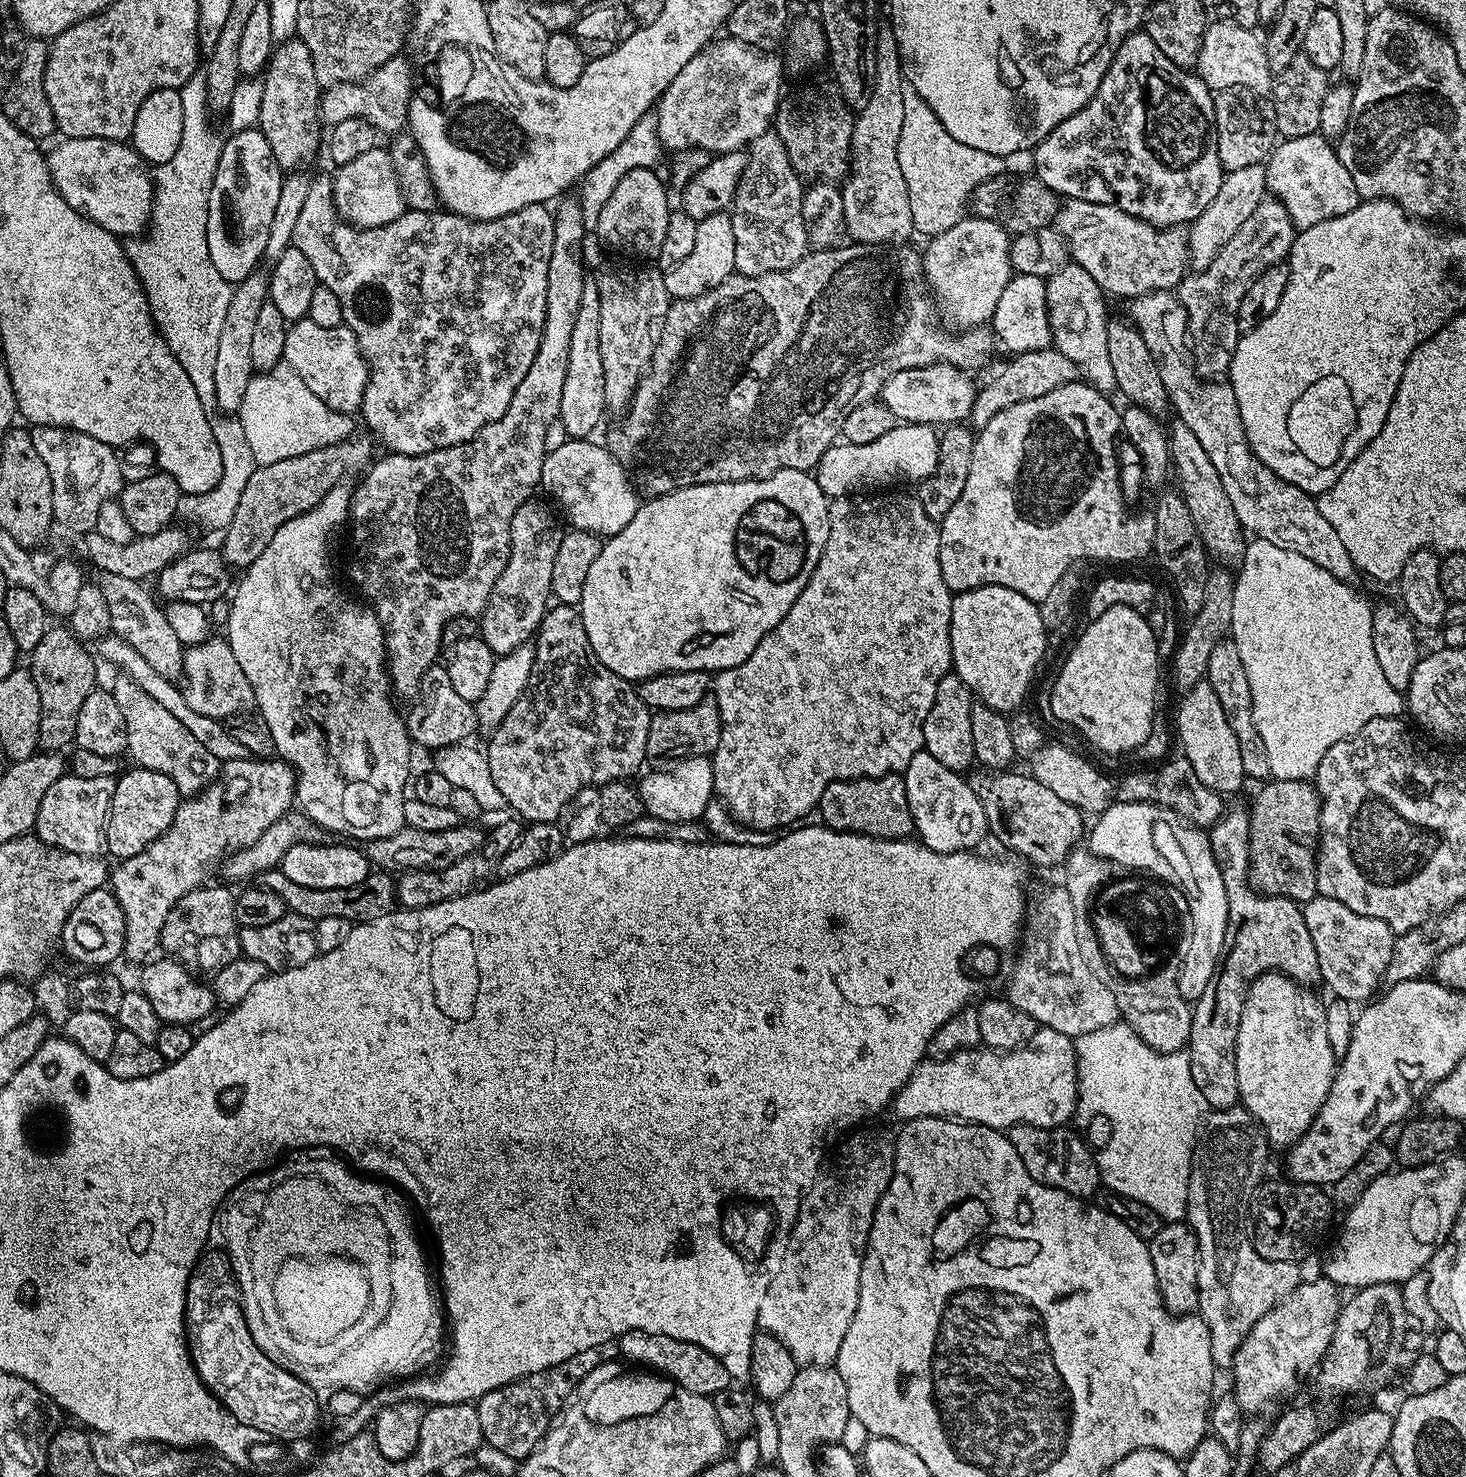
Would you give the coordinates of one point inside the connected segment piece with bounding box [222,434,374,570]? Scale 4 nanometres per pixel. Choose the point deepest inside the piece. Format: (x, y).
(278, 491)

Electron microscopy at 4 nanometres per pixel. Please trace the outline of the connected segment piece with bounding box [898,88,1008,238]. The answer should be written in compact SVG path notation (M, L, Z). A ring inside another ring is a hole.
M906 88L903 92L903 110L905 116L902 117L902 131L898 140L898 164L906 181L913 229L918 234L920 232L924 237L931 238L938 233L944 233L962 220L967 213L972 192L990 177L1003 175L1007 171L1008 162L1005 157L976 150L958 142L945 130L925 100L911 88Z

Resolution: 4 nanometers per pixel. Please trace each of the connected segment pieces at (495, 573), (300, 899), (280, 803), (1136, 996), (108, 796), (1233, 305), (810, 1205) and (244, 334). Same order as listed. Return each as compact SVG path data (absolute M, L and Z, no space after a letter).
M568 194L563 198L557 199L554 204L554 246L550 254L550 270L546 274L546 322L542 330L542 338L538 346L538 354L518 390L514 390L514 398L510 398L510 406L502 418L490 422L479 432L473 440L467 440L464 444L455 444L449 448L439 448L426 454L417 456L407 456L406 454L384 454L384 457L377 459L363 473L360 486L356 486L352 496L352 511L350 513L350 529L352 528L352 556L356 561L352 564L352 580L356 583L355 591L370 605L380 624L384 628L384 647L386 649L386 671L390 681L390 688L393 693L400 696L415 697L420 690L422 676L426 670L430 670L437 663L436 655L440 652L440 639L444 636L444 631L448 628L451 620L456 620L459 616L479 617L484 611L486 602L494 590L494 582L506 570L506 562L510 558L510 522L514 514L518 514L518 506L522 506L527 500L533 499L532 492L541 487L540 475L542 474L542 464L544 457L548 455L550 449L546 442L548 425L557 423L562 406L562 385L566 382L566 366L570 362L570 338L574 330L574 321L578 319L578 306L582 306L582 294L586 287L584 281L584 260L580 255L584 252L584 235L586 229L582 222L582 206L575 195Z
M279 870L262 872L258 880L263 887L282 898L285 909L291 915L313 922L322 918L346 918L353 924L365 924L398 908L396 880L384 870L369 871L368 876L358 882L358 886L342 886L342 890L314 890L314 886L298 886L298 882L290 882L290 878L286 878L286 874Z
M279 758L223 761L220 774L195 796L181 799L170 826L142 854L119 861L110 872L110 891L118 898L126 918L125 957L144 962L160 948L166 914L186 893L201 887L208 876L204 868L219 865L237 848L248 848L278 818L293 811L296 771Z
M1170 960L1163 963L1158 971L1143 982L1136 982L1113 970L1108 980L1102 984L1114 996L1115 1004L1119 1008L1121 1019L1136 1032L1140 1038L1152 1049L1160 1053L1174 1053L1183 1051L1187 1045L1192 1025L1192 1008L1184 1000L1181 990L1177 987L1179 965Z
M65 774L46 790L42 806L38 806L35 835L42 843L62 852L79 856L100 856L105 851L104 830L108 827L108 807L112 801L114 780L111 776L78 778Z
M1265 198L1246 218L1242 230L1218 250L1210 266L1185 275L1178 285L1178 295L1186 310L1188 319L1187 337L1190 341L1190 355L1194 361L1197 376L1220 378L1227 373L1234 358L1234 350L1242 335L1238 326L1238 306L1246 298L1246 290L1268 268L1287 261L1298 229L1288 216L1288 211L1272 198Z
M859 1132L849 1135L835 1149L835 1152L837 1151L836 1172L830 1173L829 1176L821 1175L812 1184L812 1189L804 1195L804 1201L800 1204L800 1213L792 1224L792 1233L788 1235L788 1248L784 1251L783 1256L779 1257L778 1267L774 1272L776 1277L770 1282L767 1281L766 1298L762 1298L762 1306L758 1310L759 1327L763 1331L769 1332L774 1338L778 1338L778 1342L782 1342L782 1346L786 1346L786 1350L790 1350L790 1354L796 1359L797 1365L800 1366L832 1366L836 1363L838 1350L842 1350L842 1338L846 1338L846 1330L850 1330L850 1322L854 1322L854 1314L858 1310L858 1290L860 1289L860 1279L862 1278L862 1262L864 1261L864 1251L868 1245L868 1235L874 1222L876 1207L882 1198L882 1194L890 1186L892 1175L894 1174L896 1145L893 1137L891 1135L883 1136L880 1132Z
M257 270L248 275L240 284L235 285L230 306L226 310L226 319L222 325L222 334L218 334L218 359L214 362L214 390L216 408L224 414L236 414L244 407L246 386L250 386L254 375L250 350L252 348L254 326L258 319L258 310L269 303L269 277Z

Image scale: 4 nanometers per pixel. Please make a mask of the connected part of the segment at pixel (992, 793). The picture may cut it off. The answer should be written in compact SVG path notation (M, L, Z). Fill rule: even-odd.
M976 770L967 777L970 790L974 790L974 794L978 794L978 798L984 802L991 839L996 839L1004 848L1013 848L1017 852L1013 853L1017 857L1023 858L1029 865L1031 865L1030 863L1037 864L1040 868L1052 868L1055 864L1063 865L1067 856L1081 843L1082 837L1085 835L1085 817L1079 808L1070 806L1070 802L1062 802L1062 798L1058 798L1058 794L1054 794L1054 790L1042 786L1042 782L1035 780L1031 774L1024 773L1023 776L1022 773L1016 771Z

